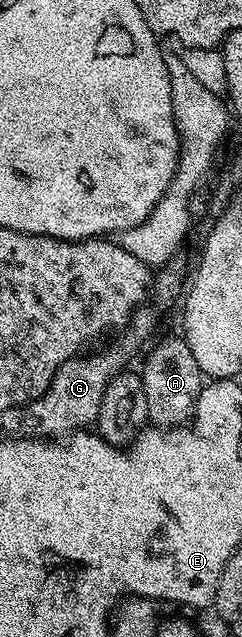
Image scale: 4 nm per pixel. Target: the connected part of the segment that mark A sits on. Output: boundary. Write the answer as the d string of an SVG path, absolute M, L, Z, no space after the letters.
M183 337L164 338L148 354L148 359L144 362L144 370L139 371L142 384L146 388L146 400L148 401L148 421L156 428L175 428L185 425L191 419L196 401L201 390L206 385L204 373L198 368L198 363L194 360L194 355L190 353L190 344L186 344Z

